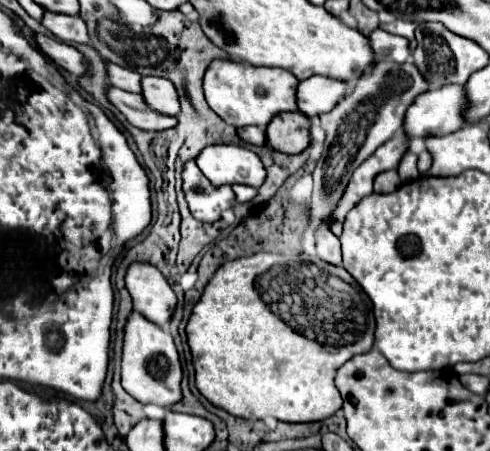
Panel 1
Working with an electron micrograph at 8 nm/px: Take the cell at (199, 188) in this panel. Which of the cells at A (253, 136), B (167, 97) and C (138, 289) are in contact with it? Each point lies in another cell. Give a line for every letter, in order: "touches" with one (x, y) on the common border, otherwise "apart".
A: apart
B: apart
C: apart

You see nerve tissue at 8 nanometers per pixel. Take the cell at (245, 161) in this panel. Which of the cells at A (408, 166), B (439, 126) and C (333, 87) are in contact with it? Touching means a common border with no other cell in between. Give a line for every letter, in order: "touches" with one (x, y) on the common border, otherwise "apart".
A: apart
B: apart
C: apart

